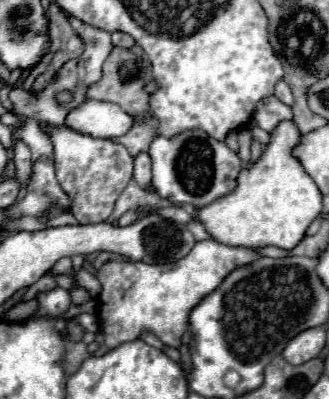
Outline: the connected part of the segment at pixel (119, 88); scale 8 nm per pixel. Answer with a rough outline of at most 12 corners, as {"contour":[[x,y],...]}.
{"contour":[[113,47],[103,77],[87,97],[117,103],[131,117],[147,117],[149,93],[141,79],[121,81],[119,67],[135,59]]}

